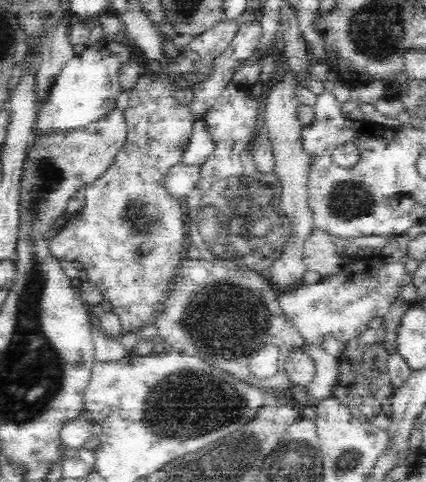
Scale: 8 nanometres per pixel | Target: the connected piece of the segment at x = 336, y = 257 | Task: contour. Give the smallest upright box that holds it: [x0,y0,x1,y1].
[303,228,344,278]

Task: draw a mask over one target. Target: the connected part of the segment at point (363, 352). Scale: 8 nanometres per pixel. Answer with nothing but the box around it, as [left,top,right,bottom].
[333,340,394,421]

